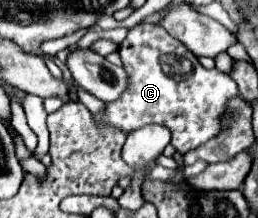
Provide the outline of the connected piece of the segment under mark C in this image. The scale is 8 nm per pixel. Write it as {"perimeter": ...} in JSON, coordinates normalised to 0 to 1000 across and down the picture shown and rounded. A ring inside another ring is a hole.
{"perimeter":[[[578,106],[531,115],[492,151],[484,188],[461,206],[461,252],[477,280],[477,317],[492,326],[500,399],[477,417],[461,454],[415,472],[399,518],[360,528],[368,555],[384,555],[384,573],[446,583],[484,610],[508,610],[585,564],[640,573],[663,601],[663,665],[709,711],[771,674],[779,656],[810,647],[857,601],[849,528],[864,528],[880,454],[926,427],[911,372],[888,344],[849,335],[841,317],[795,317],[717,206],[671,179],[632,124]],[[632,252],[717,261],[756,298],[756,326],[725,362],[678,372],[647,353],[624,317],[616,280]]]}

